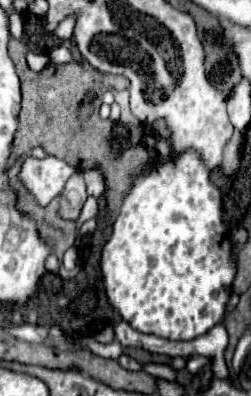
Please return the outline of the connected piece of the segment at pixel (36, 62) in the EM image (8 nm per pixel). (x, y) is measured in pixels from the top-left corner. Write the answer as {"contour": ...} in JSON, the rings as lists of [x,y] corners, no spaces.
{"contour":[[[28,52],[28,56],[26,56],[26,60],[28,60],[28,66],[32,68],[32,70],[42,70],[48,62],[50,62],[49,55],[47,54],[39,54],[39,56],[36,53]]]}

